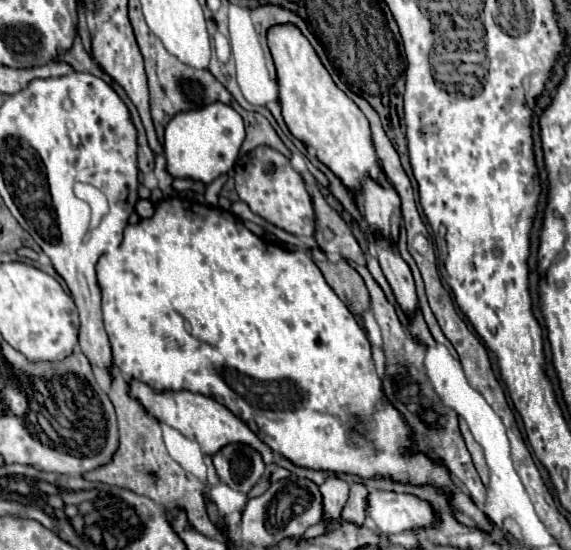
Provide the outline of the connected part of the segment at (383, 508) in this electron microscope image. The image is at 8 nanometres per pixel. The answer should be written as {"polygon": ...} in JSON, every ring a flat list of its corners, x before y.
{"polygon":[[370,492,366,514,382,532,388,534,404,534,408,530,428,526,434,520,428,502,396,492]]}

